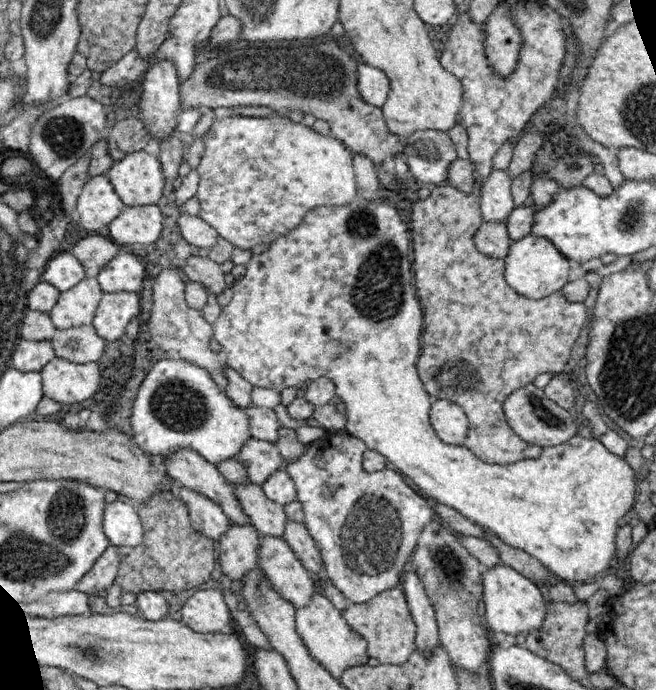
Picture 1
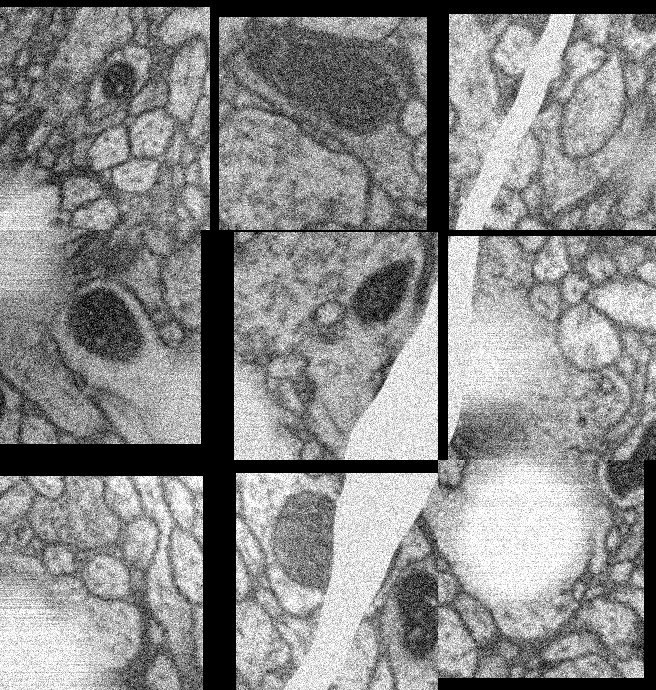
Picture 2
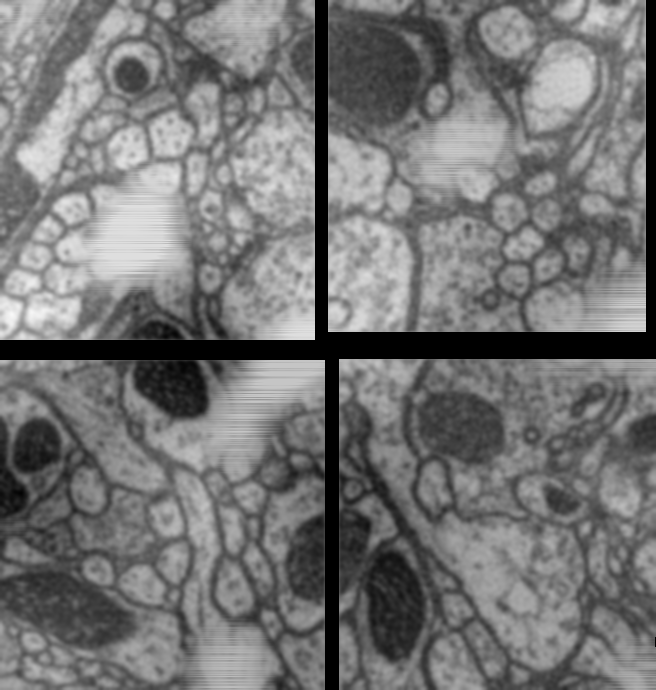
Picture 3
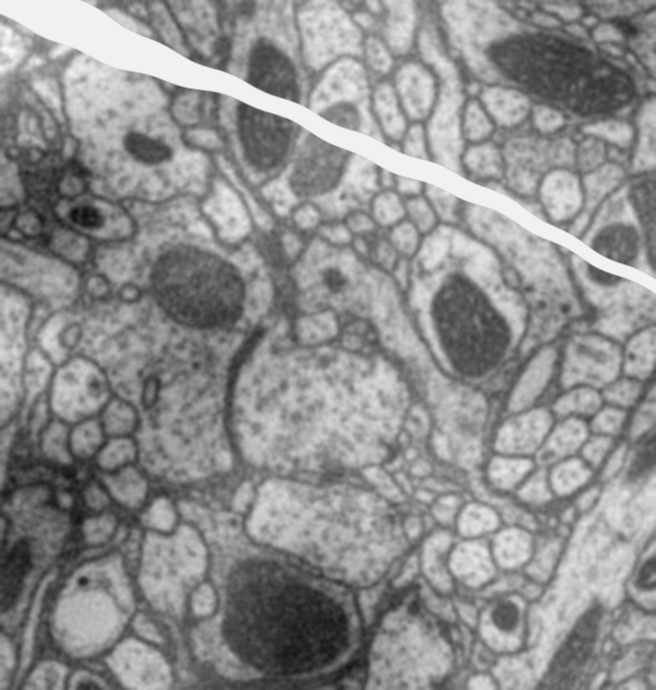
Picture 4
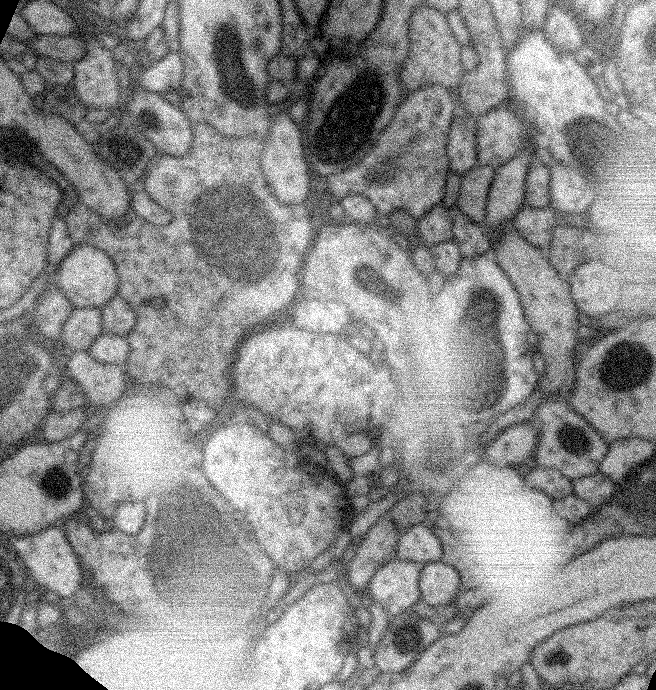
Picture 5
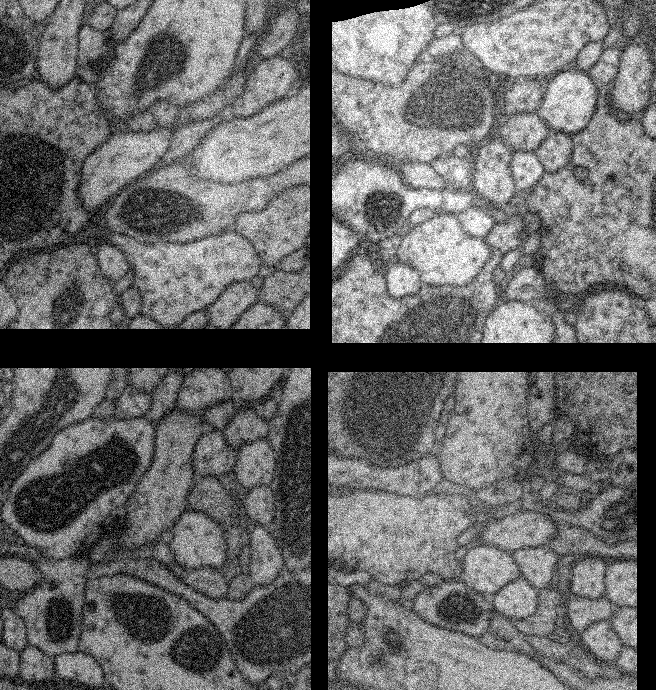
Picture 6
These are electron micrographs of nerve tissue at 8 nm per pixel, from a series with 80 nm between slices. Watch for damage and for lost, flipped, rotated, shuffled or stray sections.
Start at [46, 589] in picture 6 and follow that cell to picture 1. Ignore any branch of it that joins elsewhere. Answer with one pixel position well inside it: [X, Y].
[63, 383]

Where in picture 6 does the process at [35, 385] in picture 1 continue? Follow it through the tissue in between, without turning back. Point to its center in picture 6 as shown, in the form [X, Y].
[74, 666]

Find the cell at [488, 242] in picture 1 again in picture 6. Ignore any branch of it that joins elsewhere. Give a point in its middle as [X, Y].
[556, 151]

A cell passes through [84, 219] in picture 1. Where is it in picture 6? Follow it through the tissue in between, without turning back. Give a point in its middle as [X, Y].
[518, 600]

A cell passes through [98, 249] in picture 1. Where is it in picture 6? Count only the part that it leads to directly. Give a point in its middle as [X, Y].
[582, 613]

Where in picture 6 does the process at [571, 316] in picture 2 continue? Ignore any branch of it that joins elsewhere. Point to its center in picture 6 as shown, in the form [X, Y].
[570, 103]

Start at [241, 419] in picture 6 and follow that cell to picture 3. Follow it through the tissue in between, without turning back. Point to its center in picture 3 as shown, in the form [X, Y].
[173, 563]

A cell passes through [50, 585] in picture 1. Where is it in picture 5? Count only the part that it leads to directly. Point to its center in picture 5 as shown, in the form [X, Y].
[652, 377]

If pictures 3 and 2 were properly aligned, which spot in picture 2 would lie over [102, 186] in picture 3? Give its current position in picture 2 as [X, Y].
[74, 184]

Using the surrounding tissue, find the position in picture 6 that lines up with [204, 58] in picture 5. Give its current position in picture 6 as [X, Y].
[132, 54]

